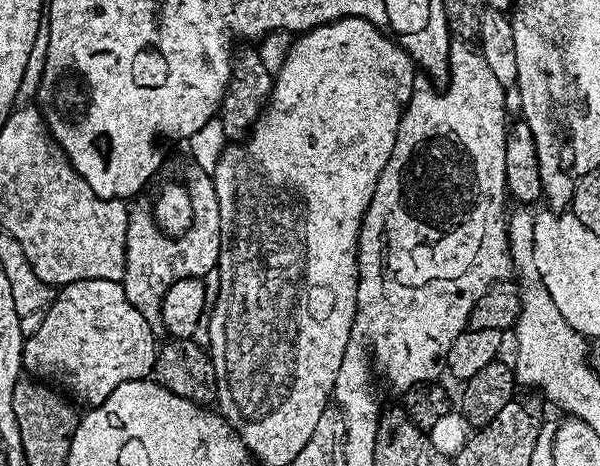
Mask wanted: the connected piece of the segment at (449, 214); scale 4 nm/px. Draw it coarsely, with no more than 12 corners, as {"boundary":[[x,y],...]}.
{"boundary":[[416,83],[333,400],[438,381],[510,280],[504,85]]}

